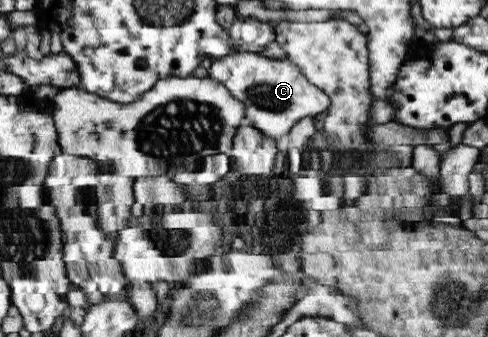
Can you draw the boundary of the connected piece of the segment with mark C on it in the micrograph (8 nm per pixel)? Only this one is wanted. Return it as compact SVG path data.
M239 52L235 55L231 54L224 58L212 60L210 70L211 78L225 84L235 98L247 105L247 123L274 139L289 134L289 130L297 122L301 122L303 118L307 118L307 116L315 118L331 106L330 96L315 86L314 83L309 82L299 66L291 62L287 56L283 60L275 60L262 57L257 53Z

